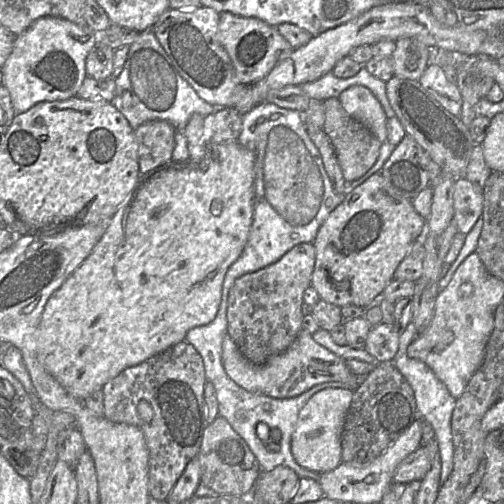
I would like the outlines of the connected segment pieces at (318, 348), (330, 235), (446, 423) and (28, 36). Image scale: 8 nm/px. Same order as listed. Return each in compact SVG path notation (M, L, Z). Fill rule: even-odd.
M302 329L290 347L262 365L248 361L239 351L232 338L226 334L222 342L222 364L228 377L244 390L276 399L293 398L325 382L341 382L347 389L355 390L361 378L353 374L346 360L335 355L313 340L312 335Z
M376 172L361 185L349 191L320 226L313 241L315 265L311 286L319 298L338 307L355 305L363 309L370 307L385 287L392 281L394 272L406 257L413 243L426 235L426 222L412 206L412 200L394 191L380 172Z
M412 322L399 335L399 347L395 357L391 360L394 366L405 376L411 385L416 401L419 416L426 419L435 431L441 457L440 485L442 486L453 470L454 446L451 431L452 414L456 399L452 397L446 386L438 379L435 373L419 359L407 355L408 346L417 337L418 332Z
M56 17L39 18L25 32L16 36L12 52L1 67L2 85L9 91L16 114L26 112L40 102L62 101L76 97L79 88L87 77L86 57L98 43L98 35L87 25L79 26Z

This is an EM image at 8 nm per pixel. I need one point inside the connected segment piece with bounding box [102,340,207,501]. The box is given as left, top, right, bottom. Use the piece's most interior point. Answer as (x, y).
(172, 382)

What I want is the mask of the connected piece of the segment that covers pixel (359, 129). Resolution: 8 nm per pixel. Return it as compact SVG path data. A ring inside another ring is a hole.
M328 98L323 101L323 105L325 122L322 129L334 148L345 181L350 183L362 177L375 164L382 143L366 126L346 113L339 98Z

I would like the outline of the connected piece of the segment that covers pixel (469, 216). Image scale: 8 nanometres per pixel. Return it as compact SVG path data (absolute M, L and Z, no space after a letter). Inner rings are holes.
M465 178L456 179L453 185L453 219L457 232L468 234L482 215L483 189L475 187Z

